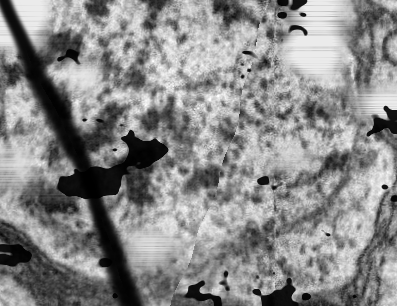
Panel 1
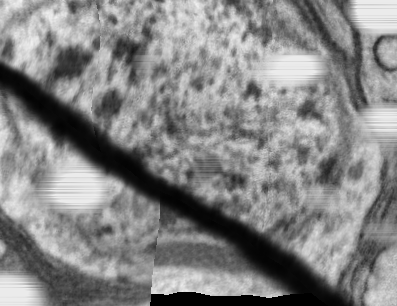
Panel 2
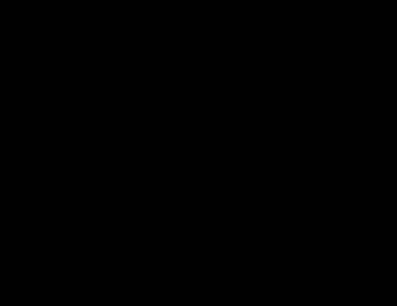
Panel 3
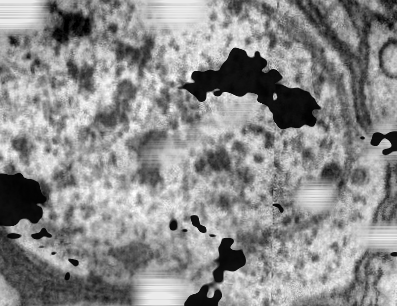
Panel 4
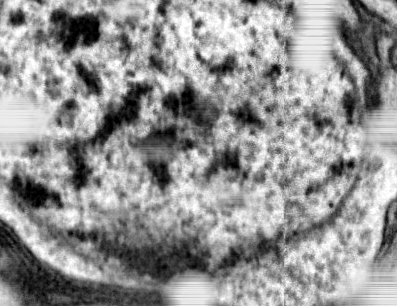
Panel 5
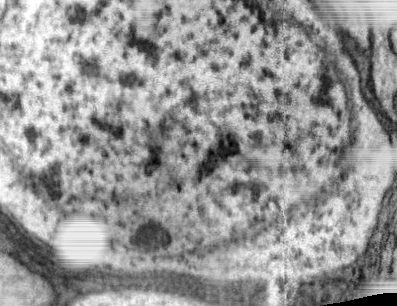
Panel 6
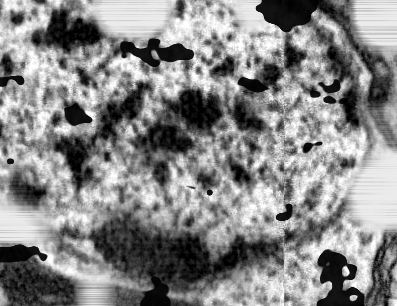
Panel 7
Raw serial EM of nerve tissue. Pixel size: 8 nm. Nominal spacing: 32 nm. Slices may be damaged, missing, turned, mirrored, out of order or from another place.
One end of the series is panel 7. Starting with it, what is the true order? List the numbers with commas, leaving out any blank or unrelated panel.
7, 5, 1, 4, 2, 6

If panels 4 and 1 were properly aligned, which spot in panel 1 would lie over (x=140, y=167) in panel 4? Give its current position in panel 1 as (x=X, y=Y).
(x=129, y=186)

